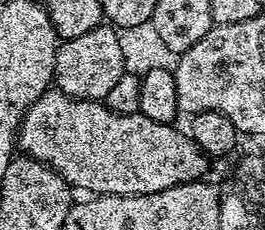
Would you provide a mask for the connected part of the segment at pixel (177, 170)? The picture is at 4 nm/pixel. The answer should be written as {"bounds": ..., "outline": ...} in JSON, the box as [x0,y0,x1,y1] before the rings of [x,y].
{"bounds":[16,87,207,197],"outline":[[[56,87],[47,89],[44,95],[40,95],[36,101],[32,103],[32,107],[28,107],[28,111],[24,115],[21,125],[18,126],[16,145],[25,156],[36,159],[37,161],[43,161],[49,169],[56,170],[75,190],[87,189],[87,194],[90,195],[105,195],[107,193],[111,193],[112,195],[124,195],[125,197],[128,195],[152,195],[156,191],[164,191],[165,189],[171,189],[177,185],[187,185],[189,181],[197,181],[207,176],[207,154],[191,137],[183,132],[183,130],[181,133],[178,127],[174,125],[165,125],[164,123],[156,123],[156,119],[148,119],[140,112],[117,113],[109,109],[101,101],[85,101],[84,99],[69,97],[60,92]]]}

